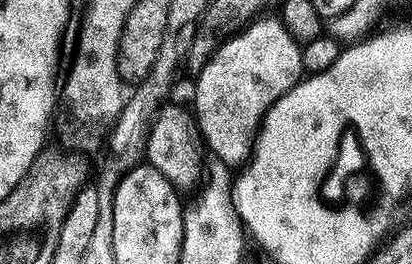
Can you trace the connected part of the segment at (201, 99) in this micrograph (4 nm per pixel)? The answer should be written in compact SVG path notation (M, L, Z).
M263 16L246 25L237 34L215 49L215 55L207 61L205 68L198 71L195 82L195 106L193 113L206 147L215 152L214 157L228 168L239 168L251 157L255 148L255 138L263 125L263 118L269 108L285 92L289 92L304 77L303 52L300 43L284 28L278 17Z

